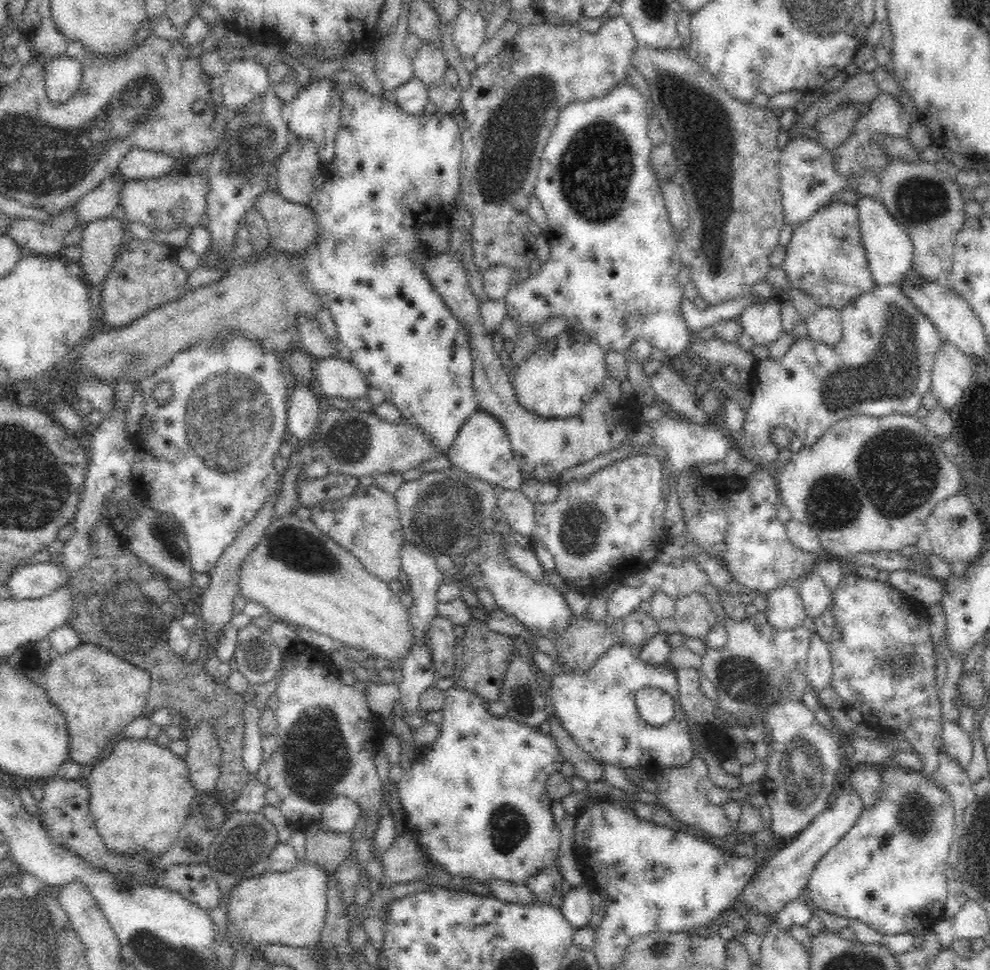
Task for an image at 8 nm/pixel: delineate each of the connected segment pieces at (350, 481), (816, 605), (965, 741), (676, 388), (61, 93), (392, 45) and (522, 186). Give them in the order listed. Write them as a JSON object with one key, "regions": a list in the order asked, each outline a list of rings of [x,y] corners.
{"regions":[[[[328,472],[328,476],[322,476],[322,478],[300,480],[296,484],[296,490],[298,490],[300,506],[312,508],[312,506],[326,502],[326,500],[340,500],[340,498],[352,496],[352,494],[356,494],[358,486],[360,486],[358,476]]],[[[812,572],[802,584],[800,584],[802,602],[806,608],[806,614],[810,618],[820,616],[834,604],[834,592],[826,586],[822,576],[818,572]]],[[[944,722],[942,724],[942,750],[948,758],[956,760],[958,766],[962,766],[968,772],[968,764],[972,760],[972,742],[970,734],[964,732],[958,722]]],[[[668,366],[660,368],[652,378],[648,378],[656,396],[660,396],[662,400],[666,400],[668,404],[672,404],[674,414],[678,414],[680,418],[700,424],[704,426],[708,420],[708,412],[696,404],[696,394],[690,386],[686,386],[682,382],[682,376],[678,376],[674,370],[670,370]]],[[[56,56],[42,62],[42,72],[46,74],[46,94],[54,104],[70,100],[82,84],[86,66],[72,56]]],[[[404,12],[398,16],[394,32],[386,34],[380,44],[380,52],[376,58],[376,76],[384,88],[398,88],[410,78],[414,78],[412,58],[404,52],[404,40],[410,32],[406,30]]],[[[614,12],[610,20],[606,20],[606,24],[598,30],[598,32],[586,32],[580,30],[578,26],[574,24],[566,24],[566,26],[552,26],[548,22],[538,22],[538,24],[526,24],[520,28],[520,32],[516,32],[512,36],[512,40],[508,42],[508,46],[504,46],[504,50],[500,54],[494,54],[490,56],[490,60],[480,66],[480,68],[472,68],[470,74],[472,74],[472,86],[468,92],[462,92],[462,108],[456,110],[456,114],[452,116],[458,130],[460,130],[460,138],[462,138],[462,158],[460,158],[460,192],[462,192],[462,204],[468,206],[468,210],[472,212],[474,216],[474,232],[472,232],[472,260],[476,264],[476,268],[480,272],[486,272],[490,266],[494,264],[508,264],[510,270],[520,270],[520,268],[526,268],[534,258],[536,258],[536,238],[538,234],[532,234],[530,232],[530,216],[528,216],[528,198],[534,194],[534,184],[536,184],[536,176],[538,176],[538,168],[540,168],[540,162],[542,162],[542,154],[544,154],[544,146],[548,144],[550,140],[550,134],[554,132],[556,124],[558,124],[558,118],[560,118],[560,112],[568,106],[568,104],[578,104],[578,102],[590,102],[592,98],[604,98],[610,90],[614,90],[622,80],[624,80],[624,74],[626,70],[632,66],[632,52],[634,52],[634,46],[636,46],[636,36],[630,28],[630,24],[626,22],[626,18],[620,14],[620,12]]]]}

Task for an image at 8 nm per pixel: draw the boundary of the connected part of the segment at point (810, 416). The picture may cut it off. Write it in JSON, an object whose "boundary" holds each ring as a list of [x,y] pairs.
{"boundary":[[[876,286],[872,292],[850,300],[848,306],[844,306],[840,312],[844,334],[842,340],[834,346],[826,346],[818,340],[812,340],[810,336],[800,338],[780,358],[768,358],[766,352],[760,352],[756,366],[748,370],[750,406],[744,410],[744,434],[730,436],[732,446],[746,460],[758,464],[758,468],[774,466],[774,462],[780,460],[780,446],[770,440],[770,432],[776,426],[788,426],[804,442],[804,446],[812,446],[838,420],[848,420],[852,416],[884,418],[892,414],[922,414],[922,400],[932,390],[932,366],[942,348],[942,334],[934,326],[932,318],[928,318],[924,310],[916,306],[900,286]]]}

